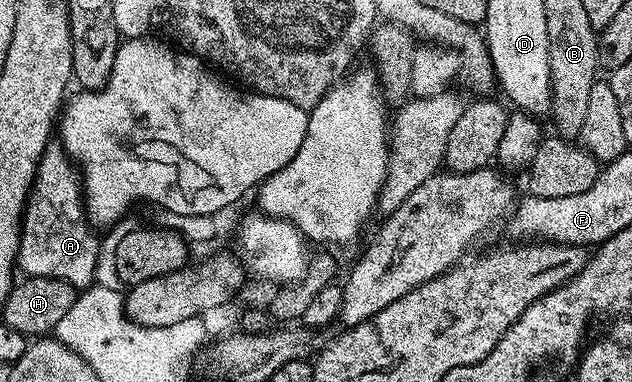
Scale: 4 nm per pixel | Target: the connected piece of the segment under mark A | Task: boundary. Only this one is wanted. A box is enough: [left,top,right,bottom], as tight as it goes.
[17,144,101,291]

